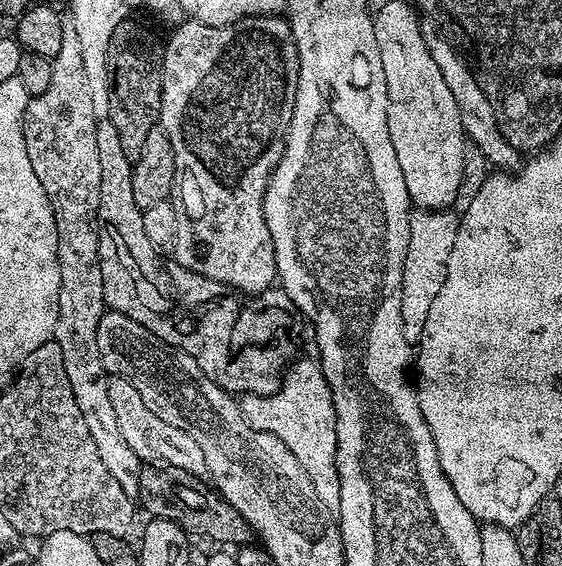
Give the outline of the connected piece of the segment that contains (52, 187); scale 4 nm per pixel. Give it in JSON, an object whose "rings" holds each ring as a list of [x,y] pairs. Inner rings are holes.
{"rings":[[[66,31],[63,35],[63,47],[59,47],[59,55],[51,58],[53,70],[51,83],[47,83],[47,91],[28,98],[25,107],[25,119],[21,122],[23,135],[27,143],[27,159],[31,159],[31,167],[35,167],[35,175],[39,175],[39,183],[43,183],[43,191],[47,191],[47,199],[53,208],[57,224],[57,258],[59,259],[59,315],[57,316],[57,332],[55,340],[63,351],[66,361],[67,377],[75,400],[89,421],[95,444],[102,456],[103,464],[111,475],[123,487],[123,491],[132,498],[139,491],[139,475],[143,462],[131,447],[127,447],[127,439],[123,439],[119,431],[119,423],[115,423],[115,410],[111,407],[111,399],[107,395],[109,377],[105,373],[106,358],[99,351],[97,330],[101,328],[101,318],[107,312],[103,295],[103,271],[99,267],[99,183],[103,183],[99,168],[99,150],[95,144],[95,131],[99,115],[95,111],[95,102],[91,99],[91,87],[87,83],[87,70],[83,67],[83,50],[79,47],[79,35]]]}

